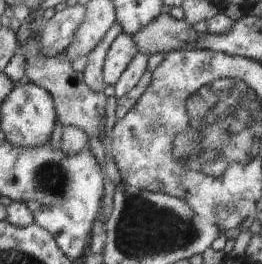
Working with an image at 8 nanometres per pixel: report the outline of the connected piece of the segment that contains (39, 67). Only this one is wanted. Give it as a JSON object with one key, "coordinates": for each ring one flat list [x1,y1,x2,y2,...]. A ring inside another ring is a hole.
{"coordinates":[[34,34,28,37,26,43,19,48,19,52,23,53,25,58,25,80,42,87,52,97,57,121,60,121,63,126,80,127,80,129,84,129,88,138,102,137,107,104,106,95,96,93,86,85,83,73,72,68,72,61,68,61,66,50,54,57,42,55,38,39,40,37]]}

